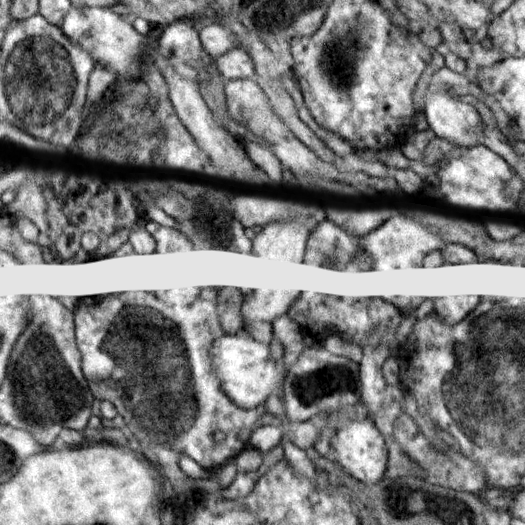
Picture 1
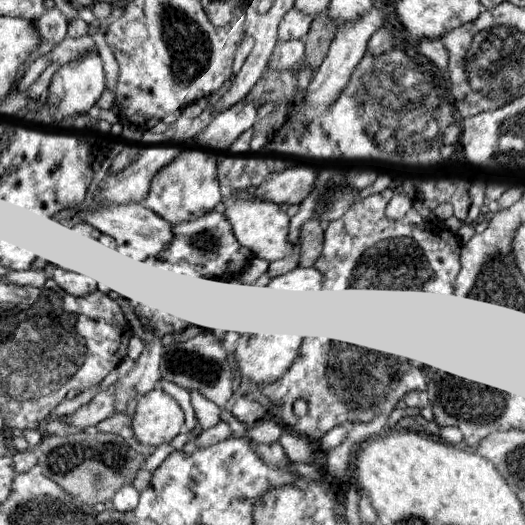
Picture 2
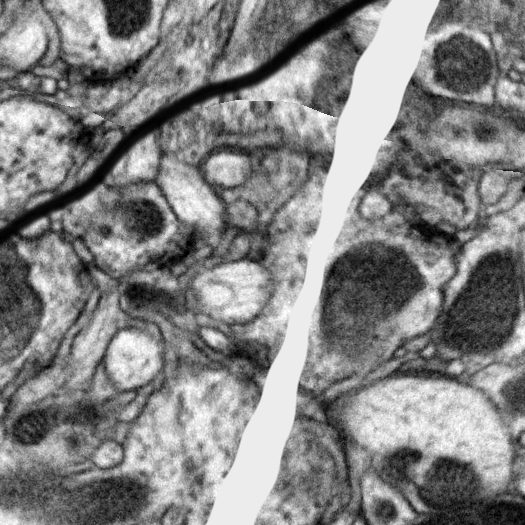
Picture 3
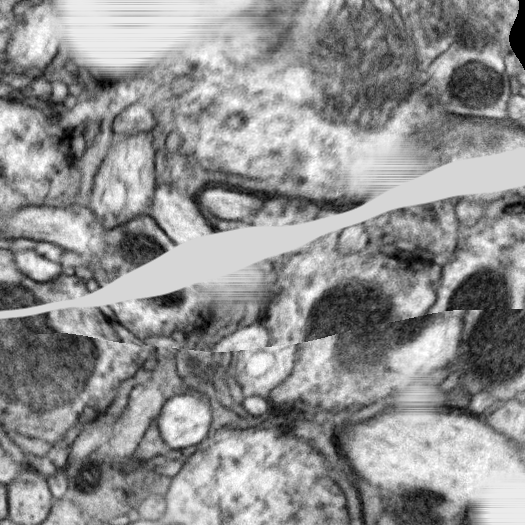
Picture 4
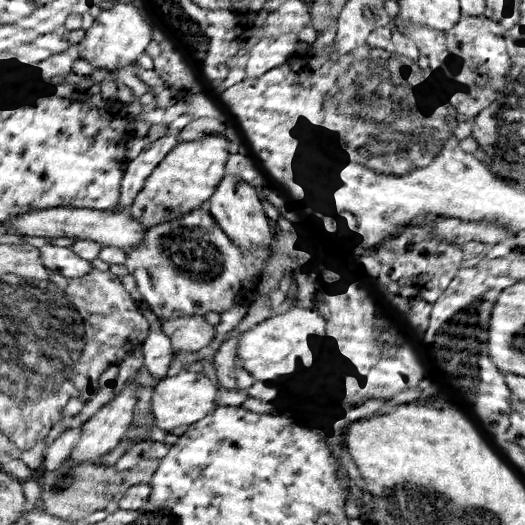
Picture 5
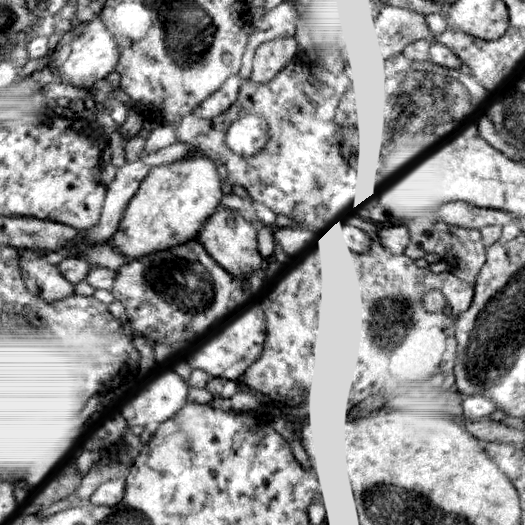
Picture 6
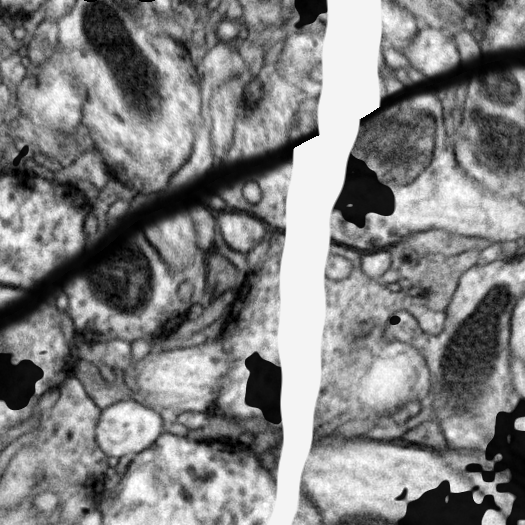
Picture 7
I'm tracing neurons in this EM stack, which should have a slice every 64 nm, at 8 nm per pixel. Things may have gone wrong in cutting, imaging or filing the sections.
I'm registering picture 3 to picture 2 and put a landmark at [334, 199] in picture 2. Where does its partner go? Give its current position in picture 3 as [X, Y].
[269, 187]

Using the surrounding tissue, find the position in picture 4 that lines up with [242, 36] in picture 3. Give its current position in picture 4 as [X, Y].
[302, 48]

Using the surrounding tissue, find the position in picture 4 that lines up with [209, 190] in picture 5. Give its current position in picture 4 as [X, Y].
[145, 193]

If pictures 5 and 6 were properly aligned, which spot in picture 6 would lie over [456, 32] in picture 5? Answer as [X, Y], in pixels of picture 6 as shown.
[505, 43]

